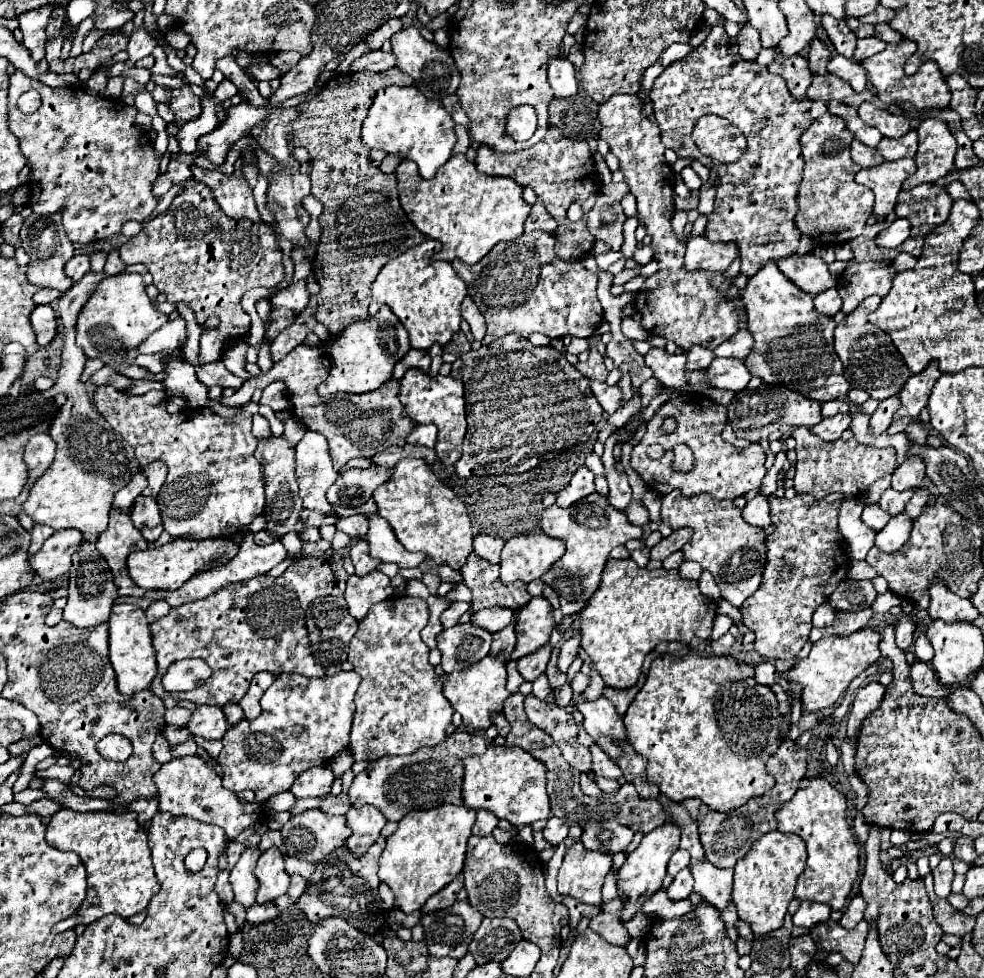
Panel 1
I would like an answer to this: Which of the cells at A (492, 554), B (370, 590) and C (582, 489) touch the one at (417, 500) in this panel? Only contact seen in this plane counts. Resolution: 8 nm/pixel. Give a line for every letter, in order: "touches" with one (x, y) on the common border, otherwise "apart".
A: touches (473, 543)
B: apart
C: apart

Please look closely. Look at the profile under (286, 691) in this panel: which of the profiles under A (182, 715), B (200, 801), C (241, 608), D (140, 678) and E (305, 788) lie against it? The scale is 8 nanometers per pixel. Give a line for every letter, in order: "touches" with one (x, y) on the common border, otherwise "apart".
A: apart
B: touches (227, 788)
C: touches (300, 674)
D: apart
E: touches (306, 770)

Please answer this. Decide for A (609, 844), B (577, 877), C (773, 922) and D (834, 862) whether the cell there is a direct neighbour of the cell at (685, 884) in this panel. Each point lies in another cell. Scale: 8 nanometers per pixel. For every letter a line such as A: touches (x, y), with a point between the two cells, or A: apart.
A: apart
B: apart
C: apart
D: apart

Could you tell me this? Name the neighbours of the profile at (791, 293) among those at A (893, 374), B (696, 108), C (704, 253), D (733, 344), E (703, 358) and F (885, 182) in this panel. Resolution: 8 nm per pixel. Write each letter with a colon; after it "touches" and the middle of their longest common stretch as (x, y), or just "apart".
A: touches (840, 359)
B: touches (762, 267)
C: apart
D: touches (753, 342)
E: apart
F: apart

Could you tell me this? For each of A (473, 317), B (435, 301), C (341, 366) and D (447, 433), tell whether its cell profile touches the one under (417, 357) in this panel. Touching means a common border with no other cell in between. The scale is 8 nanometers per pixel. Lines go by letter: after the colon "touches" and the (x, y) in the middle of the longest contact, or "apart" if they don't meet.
A: apart
B: touches (420, 349)
C: touches (398, 361)
D: touches (415, 368)

